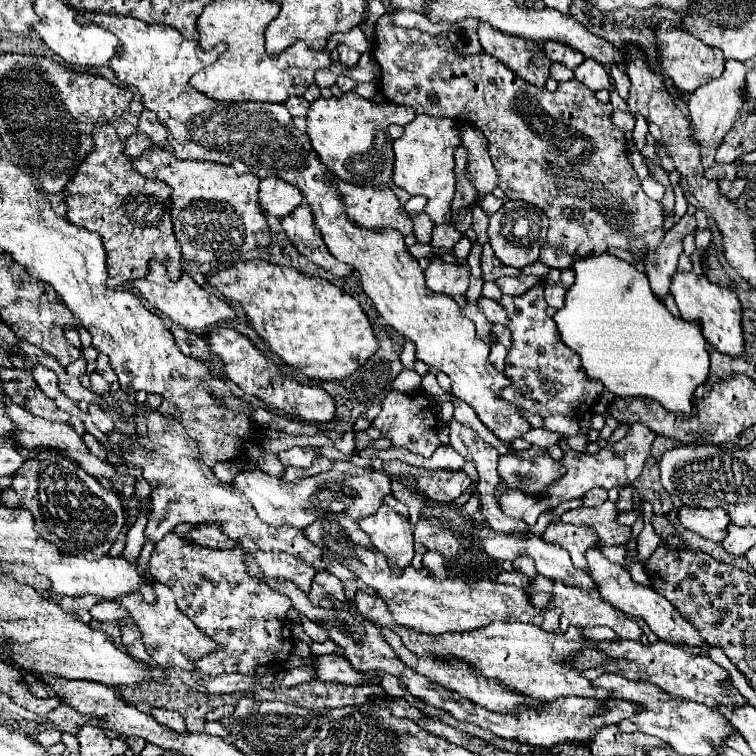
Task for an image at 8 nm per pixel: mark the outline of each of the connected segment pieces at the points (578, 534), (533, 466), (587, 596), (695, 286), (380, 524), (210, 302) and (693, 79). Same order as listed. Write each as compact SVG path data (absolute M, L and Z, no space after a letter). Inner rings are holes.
M552 521L544 533L542 539L546 543L554 543L562 549L566 549L574 561L574 565L578 569L588 571L588 563L584 557L584 551L596 545L594 539L594 531L590 531L588 527L576 527L576 525L566 525L562 521Z
M530 447L500 455L498 473L506 487L518 487L526 493L540 493L544 487L558 481L566 471L546 453L546 449Z
M556 581L554 583L554 599L548 603L548 609L554 609L554 607L560 607L562 609L562 617L560 617L560 631L564 633L570 625L578 625L578 627L598 627L598 625L608 625L610 629L616 631L616 635L620 639L630 639L630 641L640 641L640 637L644 635L640 625L626 617L622 611L618 611L616 607L604 603L598 595L596 589L582 589L582 587L574 587L574 585L566 585L562 581Z
M676 271L672 277L670 293L686 321L702 321L702 333L706 341L724 355L740 357L744 355L744 331L742 331L742 307L732 289L722 289L710 283L706 277L696 275L694 271Z
M382 505L374 515L360 519L360 529L388 557L388 565L394 571L402 573L410 565L414 557L414 529L408 519L394 513L388 505Z
M158 261L150 263L150 273L144 277L144 279L136 279L134 281L134 287L142 293L142 297L158 311L162 311L166 317L170 317L176 325L188 329L188 331L194 331L194 329L202 329L206 325L212 325L212 323L218 323L218 321L224 321L224 319L232 319L236 315L236 309L208 293L206 289L202 289L188 273L182 273L182 277L178 281L172 281L166 273L166 267Z
M664 25L656 33L658 41L658 61L664 67L664 71L672 77L674 85L680 91L686 91L688 95L694 93L698 87L710 83L712 79L718 79L724 71L724 55L718 47L704 45L700 39L692 37L688 31L678 29L674 25Z

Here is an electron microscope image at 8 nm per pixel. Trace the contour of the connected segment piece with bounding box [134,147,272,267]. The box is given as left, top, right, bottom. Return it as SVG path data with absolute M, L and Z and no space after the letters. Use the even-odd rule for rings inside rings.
M162 147L144 151L134 159L134 169L172 187L174 231L186 261L232 267L244 253L270 245L270 227L258 205L260 179L256 175L236 175L230 165L210 161L180 161Z

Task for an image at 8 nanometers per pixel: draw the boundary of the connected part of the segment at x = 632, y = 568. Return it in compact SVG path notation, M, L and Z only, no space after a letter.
M641 563L640 568L636 567L637 565L630 565L629 568L627 568L627 571L631 575L632 579L641 585L652 587L652 582L650 581L650 577L646 575L643 564Z

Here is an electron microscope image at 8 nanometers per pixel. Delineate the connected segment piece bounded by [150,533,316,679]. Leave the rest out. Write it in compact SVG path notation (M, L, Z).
M168 533L164 539L160 539L152 551L152 559L150 559L150 575L154 579L158 579L158 583L164 583L166 587L170 587L176 595L176 605L178 609L198 627L202 629L208 637L212 637L220 649L216 651L214 657L206 657L200 659L196 663L196 675L206 679L206 677L214 677L214 675L222 675L222 673L242 673L242 675L252 675L256 671L256 667L260 665L276 665L276 663L284 663L294 647L294 639L292 639L292 631L286 619L286 611L292 607L292 601L288 595L272 589L268 583L262 583L260 579L254 579L248 571L246 565L246 553L250 553L254 557L254 561L260 565L260 571L264 577L272 577L272 579L290 579L296 587L300 587L304 593L310 593L312 587L312 579L316 575L314 567L306 565L304 561L298 561L294 555L282 553L282 551L270 551L264 553L260 549L256 549L254 545L248 545L246 539L236 541L238 547L234 549L206 549L200 547L188 539L176 537L174 533Z

